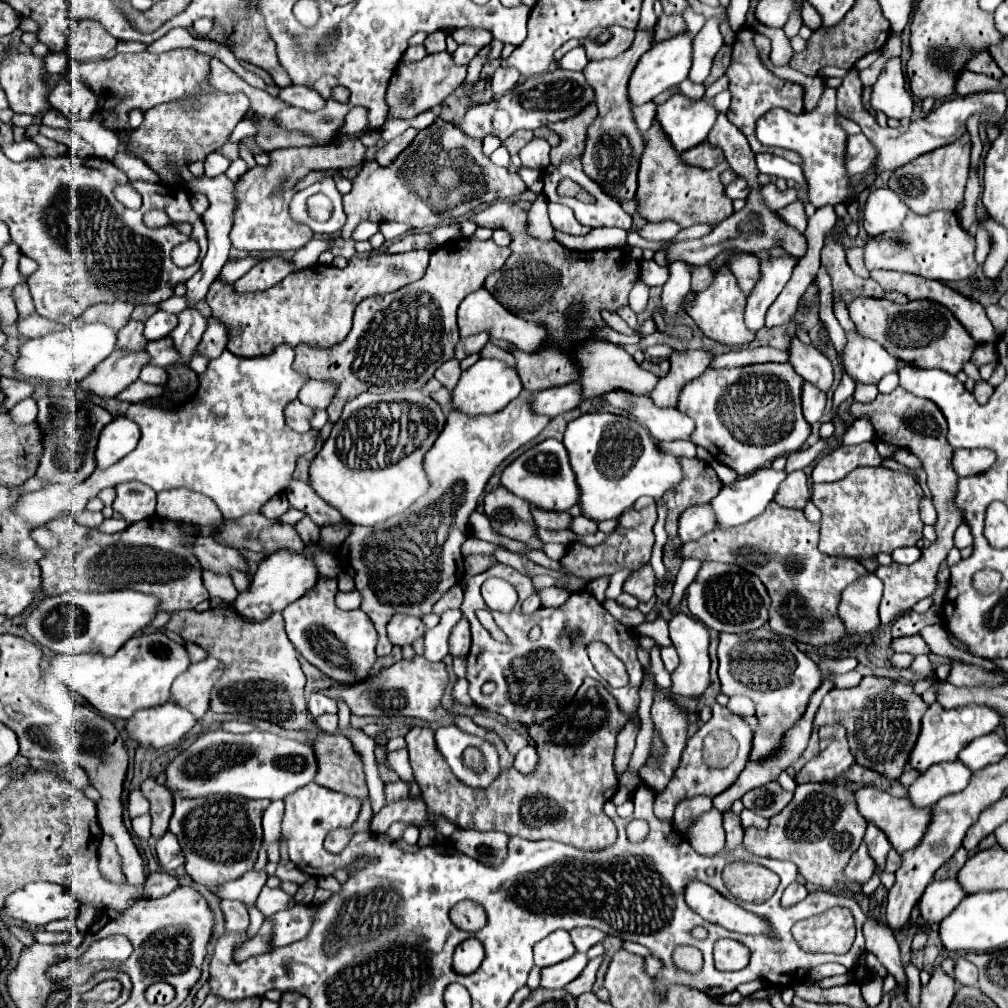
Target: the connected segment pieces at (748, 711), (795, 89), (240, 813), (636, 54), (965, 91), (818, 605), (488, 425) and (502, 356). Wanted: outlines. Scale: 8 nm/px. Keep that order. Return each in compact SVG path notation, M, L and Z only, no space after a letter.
M733 696L733 698L729 698L727 708L731 712L735 712L735 714L741 714L741 716L753 716L755 714L755 704L747 696Z
M743 28L737 32L737 38L733 42L733 56L731 56L731 64L727 68L727 78L729 78L729 90L733 94L733 100L731 100L731 106L727 110L727 118L747 136L749 144L751 144L751 150L756 154L771 152L771 154L777 154L777 156L783 156L795 164L801 164L801 156L795 154L790 150L781 150L781 148L769 148L769 146L763 146L757 142L755 138L755 120L759 116L763 116L765 112L769 112L771 108L785 108L789 112L803 112L803 88L797 86L797 84L791 84L787 80L781 80L777 78L771 70L767 70L759 58L759 50L755 46L755 32L749 30L749 28Z
M179 792L173 794L175 810L169 822L169 830L177 836L183 854L185 854L185 872L201 886L223 886L225 882L241 878L245 872L253 870L257 862L257 852L263 840L263 828L261 828L261 816L265 808L269 806L269 800L247 800L241 796L203 796L203 798L191 798L179 796Z
M637 32L633 46L611 60L597 60L589 62L583 70L587 82L597 92L597 108L599 116L589 126L587 132L587 146L583 152L583 170L587 176L591 176L595 182L599 182L607 192L621 198L631 198L637 192L637 168L639 168L639 156L643 152L643 136L639 134L633 112L627 102L627 80L631 78L631 72L635 64L639 62L641 54L645 54L651 48L651 38L645 32Z
M965 70L965 72L959 76L957 94L959 94L959 96L969 96L969 94L991 92L991 90L999 90L999 88L1001 88L1001 82L999 82L999 80Z
M771 502L761 516L741 526L725 530L719 528L695 542L687 542L677 548L677 554L681 554L681 558L697 558L701 562L715 560L737 564L743 570L759 576L771 596L771 630L797 642L825 648L847 636L847 628L843 620L839 620L837 612L841 592L847 588L847 584L859 580L859 574L867 574L867 570L857 560L833 558L819 552L817 542L819 526L809 522L801 510L789 510L777 502Z
M523 392L513 402L509 402L503 410L495 414L479 414L479 416L467 416L465 412L451 410L447 416L447 426L435 440L433 448L425 456L425 472L429 476L429 490L425 496L421 496L407 512L377 524L377 526L355 526L353 532L345 538L337 552L337 560L343 568L343 572L351 574L355 580L355 588L363 594L361 610L371 618L375 624L375 630L379 634L377 640L377 656L387 656L391 652L389 638L385 632L385 624L391 620L393 614L411 614L411 616L425 616L431 612L435 602L455 584L461 582L465 568L463 568L463 556L461 556L461 544L467 540L467 522L471 512L477 506L477 498L483 494L489 478L495 474L495 470L521 446L531 442L541 434L545 426L549 426L549 416L539 416L537 412L531 412L531 396L529 392Z
M487 342L485 346L483 346L483 350L479 352L483 358L499 358L499 360L505 360L507 364L515 364L515 360L513 360L513 356L509 354L509 352L505 352L503 348L499 348L499 346L495 346L493 342Z

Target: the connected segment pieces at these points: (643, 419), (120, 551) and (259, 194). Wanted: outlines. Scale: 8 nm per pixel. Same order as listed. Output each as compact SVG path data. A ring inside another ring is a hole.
M611 392L603 398L637 418L659 442L691 440L695 422L677 408L657 408L649 396L633 396L627 392Z
M155 514L147 520L129 524L117 534L103 534L75 522L69 524L69 528L71 532L67 536L67 518L59 518L31 532L33 540L47 550L45 558L39 562L43 592L47 596L59 596L69 590L109 592L129 588L157 596L161 600L161 610L169 612L195 608L209 598L203 586L203 566L199 558L193 556L193 544L199 536L197 526L165 520Z
M347 138L343 142L331 142L325 146L303 146L303 148L283 148L269 154L269 166L255 166L247 170L235 182L237 208L233 212L233 228L229 238L233 248L245 252L295 252L301 250L311 238L313 230L291 220L289 204L297 194L295 184L313 170L323 168L345 168L363 162L365 146L359 138Z

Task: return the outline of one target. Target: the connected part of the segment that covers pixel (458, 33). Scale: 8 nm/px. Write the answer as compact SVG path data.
M459 28L459 30L453 30L451 36L457 44L473 44L477 48L485 48L493 40L491 32L487 32L483 28Z

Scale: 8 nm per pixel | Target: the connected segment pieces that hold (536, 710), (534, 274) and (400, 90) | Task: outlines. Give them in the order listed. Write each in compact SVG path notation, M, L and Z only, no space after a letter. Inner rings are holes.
M493 564L489 570L469 576L465 580L465 598L461 604L461 610L465 618L471 622L471 634L473 634L473 646L467 656L467 680L469 680L469 696L471 700L485 710L497 712L505 716L511 722L531 724L545 718L555 716L579 690L585 676L601 680L597 670L593 668L589 656L587 656L587 644L591 642L603 642L611 648L615 656L627 666L629 684L625 688L611 688L611 694L615 694L619 708L627 712L631 718L637 718L637 706L639 706L639 686L643 680L643 668L637 660L637 644L633 640L631 630L617 630L621 626L619 620L615 620L587 590L573 592L569 600L559 608L539 608L533 614L523 614L521 605L529 596L529 578L521 574L515 568L507 564ZM499 576L509 580L515 590L519 592L519 604L511 614L493 614L497 628L507 636L507 644L499 644L487 628L477 620L475 612L479 608L487 608L481 598L481 584L485 578ZM531 626L541 626L541 636L537 640L529 640ZM575 630L581 630L581 638L573 640ZM523 656L527 662L513 662L513 658ZM485 682L495 682L497 688L491 694L483 694L481 686Z
M495 202L469 220L485 228L507 228L513 238L507 264L487 276L485 290L511 314L547 328L545 342L537 352L527 354L519 348L513 350L523 388L537 392L579 380L579 364L575 364L573 358L575 346L595 340L597 336L593 330L607 326L601 318L603 310L617 312L621 306L629 304L627 298L639 280L641 264L621 248L573 252L557 242L541 242L527 232L527 212L515 202Z
M449 52L427 54L421 62L415 62L415 64L399 64L387 88L387 102L391 108L389 114L403 120L415 118L417 114L431 110L433 106L443 102L453 90L459 88L459 84L463 84L465 76L467 76L467 66L455 64Z

